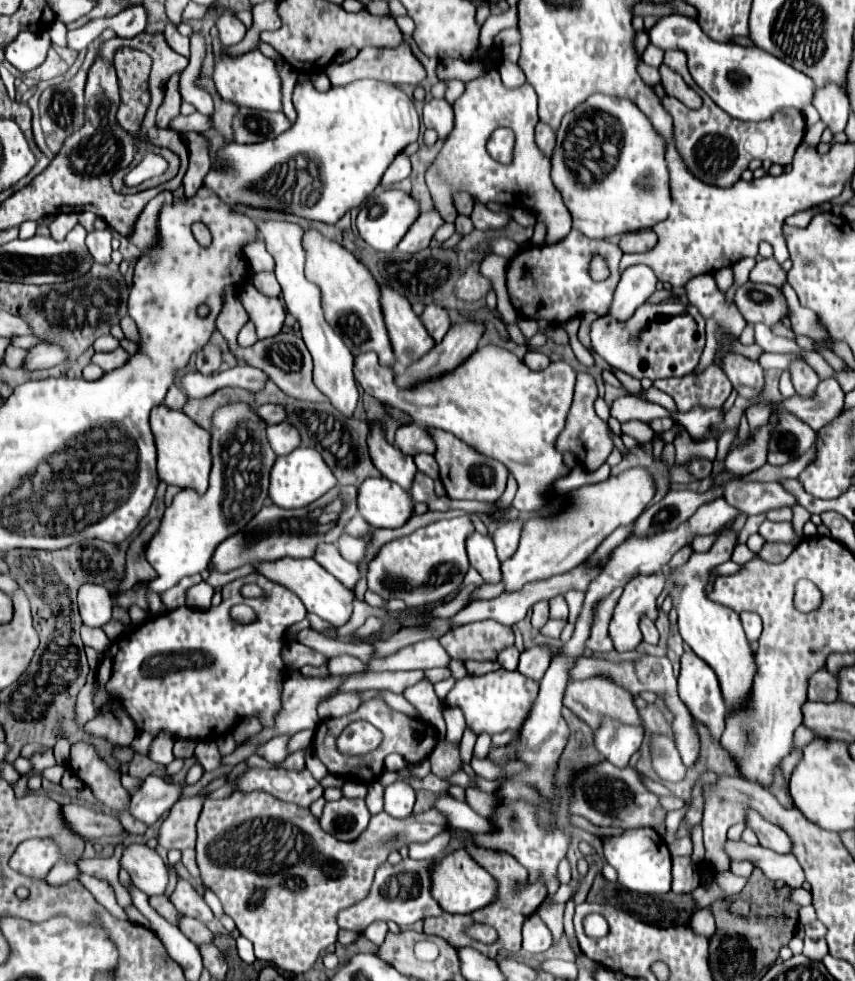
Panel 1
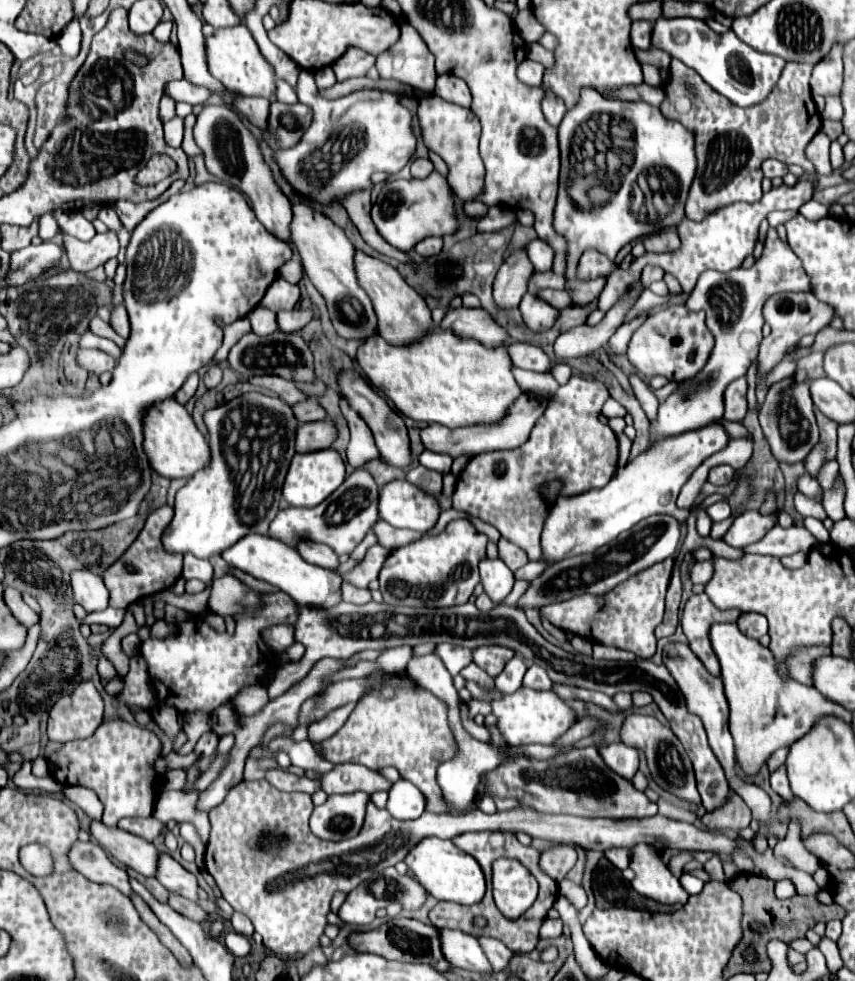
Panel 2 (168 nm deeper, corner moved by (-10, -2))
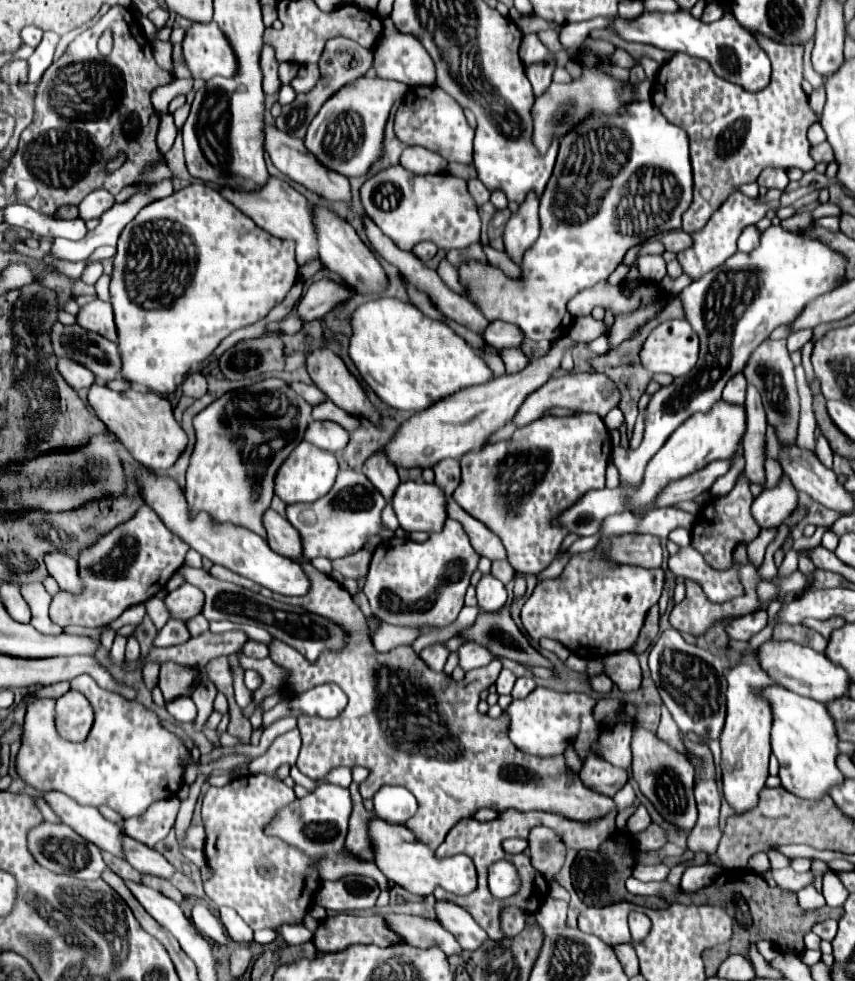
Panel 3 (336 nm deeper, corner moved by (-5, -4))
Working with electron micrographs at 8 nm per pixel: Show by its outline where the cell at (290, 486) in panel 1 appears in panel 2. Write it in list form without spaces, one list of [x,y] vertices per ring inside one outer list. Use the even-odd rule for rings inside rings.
[[[323,449],[323,451],[305,453],[305,455],[297,453],[285,477],[283,497],[291,507],[315,507],[323,499],[327,499],[343,481],[345,481],[345,463],[335,449]]]

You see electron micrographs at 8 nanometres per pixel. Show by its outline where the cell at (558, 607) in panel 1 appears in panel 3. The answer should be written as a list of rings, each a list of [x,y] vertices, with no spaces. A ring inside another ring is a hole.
[[[594,547],[586,553],[570,555],[564,571],[556,579],[544,579],[536,585],[530,599],[524,603],[520,619],[526,633],[540,641],[542,637],[560,641],[566,649],[582,659],[600,659],[610,653],[628,651],[636,645],[638,633],[644,625],[646,611],[658,603],[664,587],[664,571],[658,569],[642,569],[634,565],[620,565],[606,557],[602,547]]]

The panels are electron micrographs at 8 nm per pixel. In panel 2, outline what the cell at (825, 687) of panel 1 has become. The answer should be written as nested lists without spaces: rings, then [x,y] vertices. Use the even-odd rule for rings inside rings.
[[[799,649],[799,653],[795,653],[795,657],[791,657],[789,667],[791,667],[791,675],[803,683],[803,685],[813,685],[813,669],[815,669],[815,661],[821,657],[831,655],[831,649]]]

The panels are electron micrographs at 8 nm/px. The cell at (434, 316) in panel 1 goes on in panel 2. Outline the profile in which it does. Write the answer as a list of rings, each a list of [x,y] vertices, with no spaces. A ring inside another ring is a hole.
[[[447,309],[441,329],[449,329],[457,337],[477,339],[483,345],[503,345],[507,339],[505,329],[501,329],[485,309]]]

